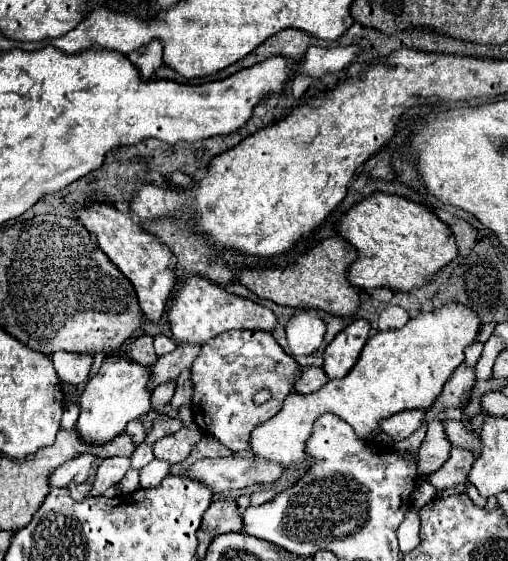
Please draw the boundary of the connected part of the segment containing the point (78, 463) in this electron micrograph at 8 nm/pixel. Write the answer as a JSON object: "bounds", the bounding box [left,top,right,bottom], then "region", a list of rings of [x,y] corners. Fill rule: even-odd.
{"bounds":[49,454,95,488],"region":[[[81,454],[73,460],[67,460],[49,476],[49,486],[53,488],[67,488],[71,482],[85,482],[91,474],[91,464],[95,456],[93,454]]]}

